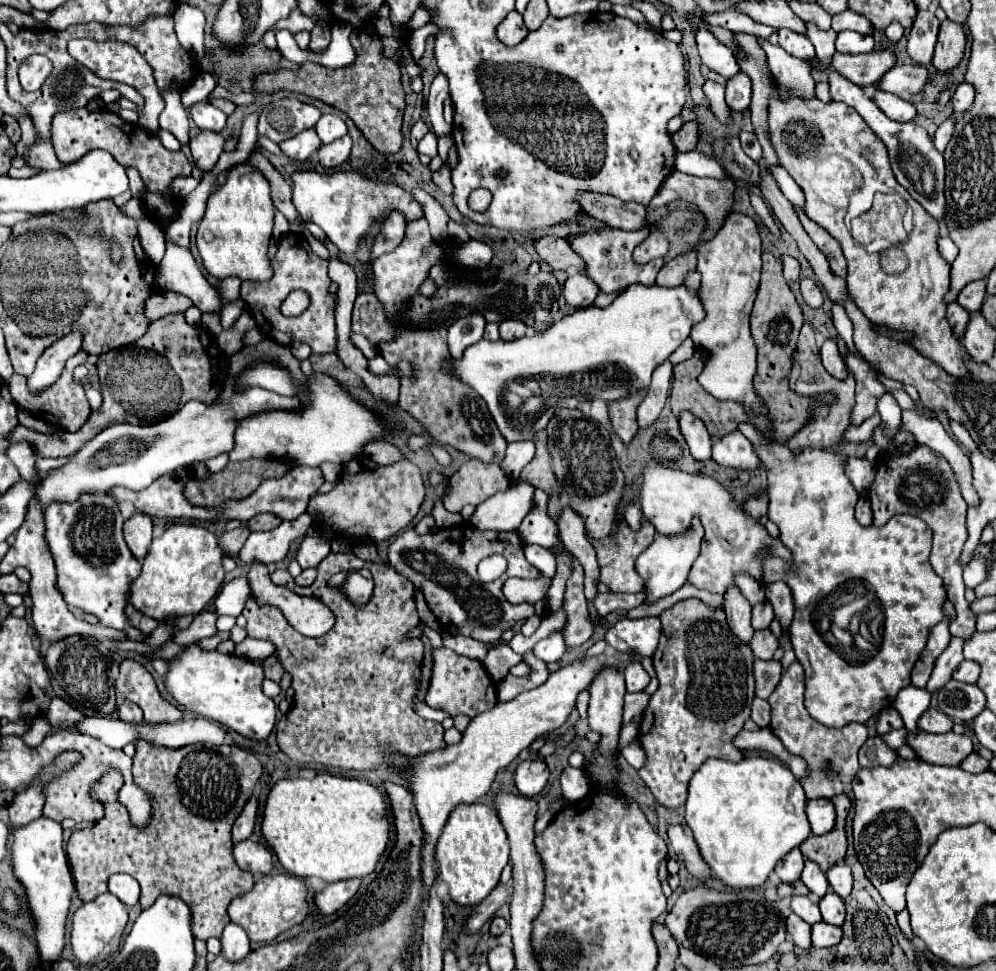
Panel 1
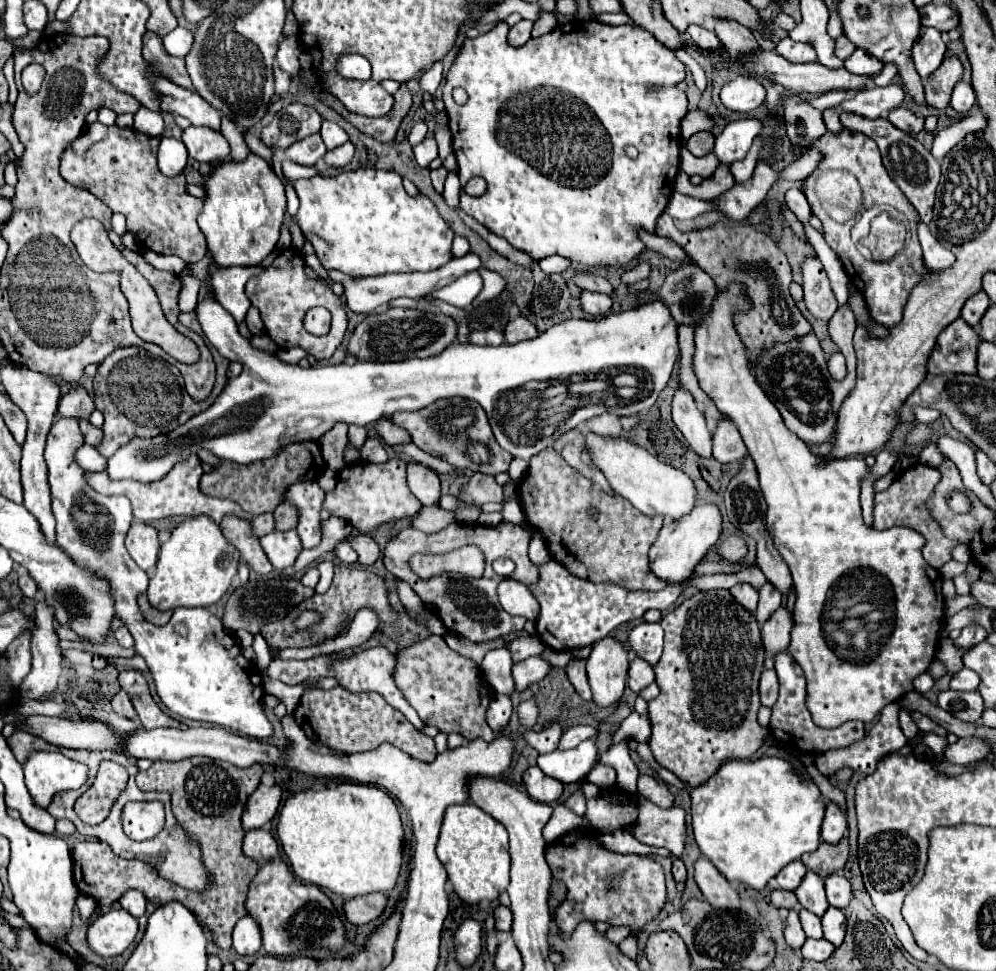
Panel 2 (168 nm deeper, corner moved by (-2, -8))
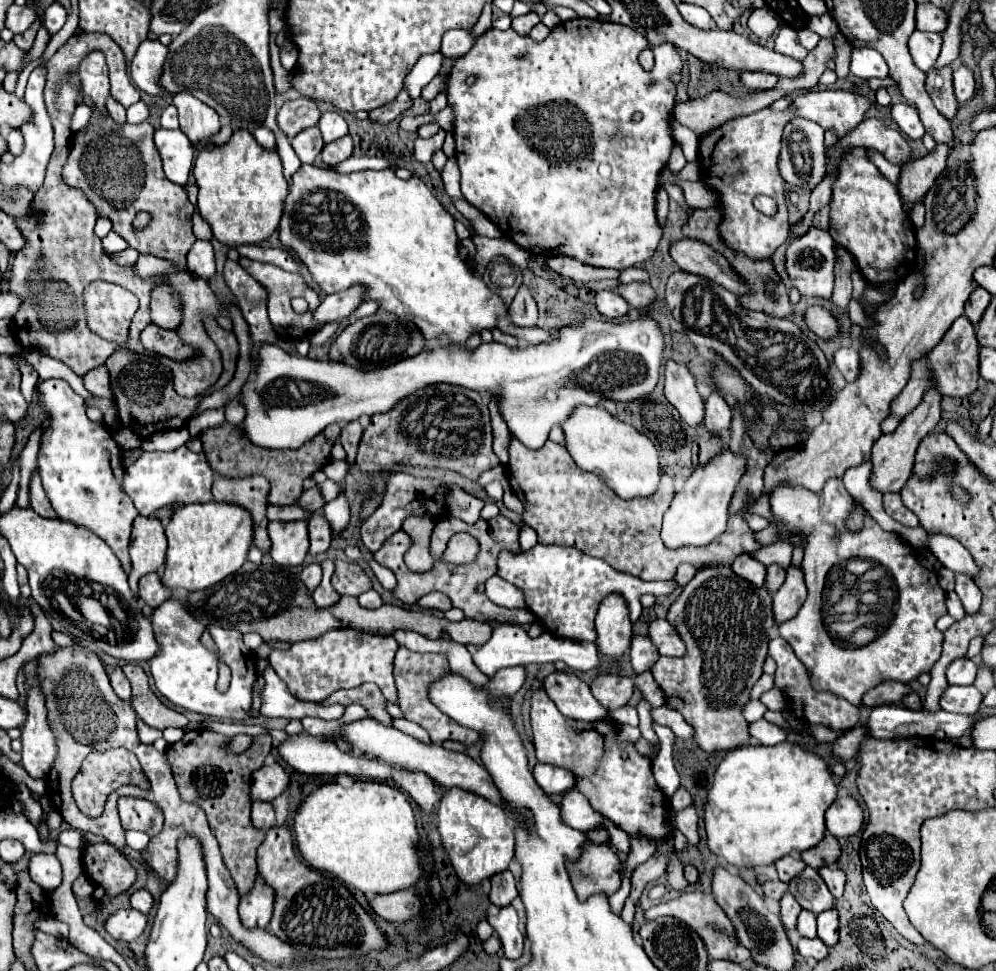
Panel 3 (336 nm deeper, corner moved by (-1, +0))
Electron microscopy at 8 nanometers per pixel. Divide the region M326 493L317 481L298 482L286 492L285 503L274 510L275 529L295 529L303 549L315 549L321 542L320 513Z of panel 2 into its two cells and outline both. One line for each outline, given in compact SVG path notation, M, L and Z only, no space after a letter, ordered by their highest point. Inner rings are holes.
M317 481L298 482L286 492L285 503L299 510L297 530L303 549L315 549L321 542L320 513L326 493Z
M280 504L276 510L274 510L273 516L276 530L291 530L298 526L299 510L292 504Z

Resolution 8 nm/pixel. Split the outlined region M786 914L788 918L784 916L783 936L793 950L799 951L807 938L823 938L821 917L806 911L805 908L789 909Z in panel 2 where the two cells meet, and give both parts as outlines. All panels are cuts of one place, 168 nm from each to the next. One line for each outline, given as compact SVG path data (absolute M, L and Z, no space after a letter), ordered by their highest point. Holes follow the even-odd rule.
M798 908L799 919L807 938L821 939L823 938L823 930L821 925L821 917L815 916L813 912L806 911L805 908Z
M789 909L786 914L788 918L784 916L785 927L783 930L783 936L789 946L793 950L799 951L799 948L802 948L804 941L806 941L806 933L803 932L798 909Z

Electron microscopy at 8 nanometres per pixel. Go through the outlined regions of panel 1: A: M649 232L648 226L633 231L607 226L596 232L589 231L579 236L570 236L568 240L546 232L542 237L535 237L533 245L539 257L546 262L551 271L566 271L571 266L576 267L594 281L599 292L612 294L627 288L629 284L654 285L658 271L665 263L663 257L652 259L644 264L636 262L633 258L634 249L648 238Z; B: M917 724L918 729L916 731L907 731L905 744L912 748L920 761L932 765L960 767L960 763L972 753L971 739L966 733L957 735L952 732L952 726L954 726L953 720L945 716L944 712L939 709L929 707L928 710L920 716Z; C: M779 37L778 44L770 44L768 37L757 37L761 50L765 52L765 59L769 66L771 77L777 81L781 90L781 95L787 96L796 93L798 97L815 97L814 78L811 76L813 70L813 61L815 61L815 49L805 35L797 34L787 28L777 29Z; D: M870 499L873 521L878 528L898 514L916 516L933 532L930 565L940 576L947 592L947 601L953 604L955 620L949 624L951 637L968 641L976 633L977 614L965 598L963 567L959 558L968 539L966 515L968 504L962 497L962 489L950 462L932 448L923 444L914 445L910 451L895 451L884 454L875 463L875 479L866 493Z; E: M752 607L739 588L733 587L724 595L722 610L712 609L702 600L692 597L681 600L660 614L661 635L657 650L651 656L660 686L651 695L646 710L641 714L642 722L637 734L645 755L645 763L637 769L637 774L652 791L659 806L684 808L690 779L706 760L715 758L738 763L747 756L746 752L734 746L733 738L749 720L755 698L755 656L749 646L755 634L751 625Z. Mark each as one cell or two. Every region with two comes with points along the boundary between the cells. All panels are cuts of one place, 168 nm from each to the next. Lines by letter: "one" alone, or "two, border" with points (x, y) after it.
A: two, border (567, 240), (571, 250), (583, 262), (585, 272)
B: two, border (918, 729), (922, 728), (933, 733), (951, 731)
C: two, border (777, 45), (783, 47), (797, 58), (806, 60), (811, 64)
D: one
E: two, border (722, 609), (729, 629), (741, 642), (748, 645)

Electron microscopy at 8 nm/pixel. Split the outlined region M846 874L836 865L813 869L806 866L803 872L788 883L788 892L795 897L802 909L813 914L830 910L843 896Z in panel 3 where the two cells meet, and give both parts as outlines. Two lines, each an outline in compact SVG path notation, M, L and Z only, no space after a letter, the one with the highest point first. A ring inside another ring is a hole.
M836 865L824 866L824 868L818 869L819 875L822 876L823 881L827 884L829 892L833 895L833 899L836 902L843 896L845 888L846 874L838 868Z
M809 866L791 879L788 883L788 892L795 897L802 909L809 910L813 914L820 914L834 907L833 895L819 875L818 869Z

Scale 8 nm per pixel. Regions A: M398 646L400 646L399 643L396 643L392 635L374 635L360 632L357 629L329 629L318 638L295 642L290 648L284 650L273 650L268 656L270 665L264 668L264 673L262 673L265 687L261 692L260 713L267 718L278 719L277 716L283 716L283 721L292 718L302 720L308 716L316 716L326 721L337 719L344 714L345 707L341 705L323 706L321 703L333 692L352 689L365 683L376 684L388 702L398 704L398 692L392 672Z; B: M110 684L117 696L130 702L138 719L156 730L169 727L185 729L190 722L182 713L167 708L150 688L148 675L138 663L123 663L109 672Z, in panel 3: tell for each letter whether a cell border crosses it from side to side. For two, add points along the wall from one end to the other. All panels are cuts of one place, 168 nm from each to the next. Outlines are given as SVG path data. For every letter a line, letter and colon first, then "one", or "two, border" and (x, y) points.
A: two, border (269, 665), (286, 684), (288, 691), (293, 696), (320, 704)
B: two, border (121, 665), (121, 671), (131, 687), (130, 701)

